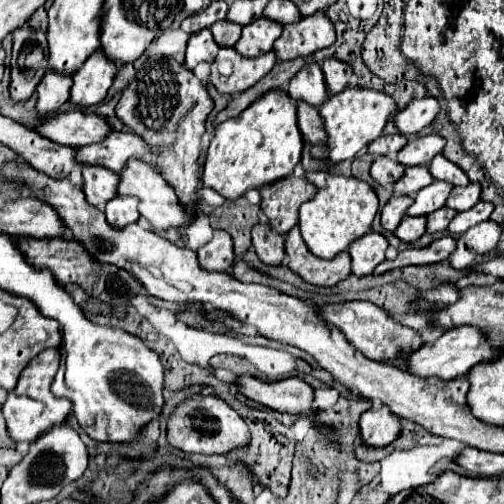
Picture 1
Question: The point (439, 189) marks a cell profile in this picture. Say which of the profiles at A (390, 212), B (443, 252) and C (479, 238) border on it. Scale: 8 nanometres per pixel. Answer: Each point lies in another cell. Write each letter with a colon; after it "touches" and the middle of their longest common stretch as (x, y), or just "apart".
A: touches (409, 206)
B: apart
C: apart

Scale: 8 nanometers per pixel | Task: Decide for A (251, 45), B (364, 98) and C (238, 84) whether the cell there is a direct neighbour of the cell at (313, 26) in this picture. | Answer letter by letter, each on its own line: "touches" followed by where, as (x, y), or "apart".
A: touches (278, 37)
B: apart
C: touches (276, 54)

